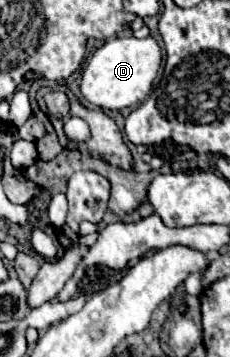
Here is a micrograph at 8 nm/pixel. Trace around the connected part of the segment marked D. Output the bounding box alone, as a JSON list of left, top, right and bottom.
[81,36,162,110]

